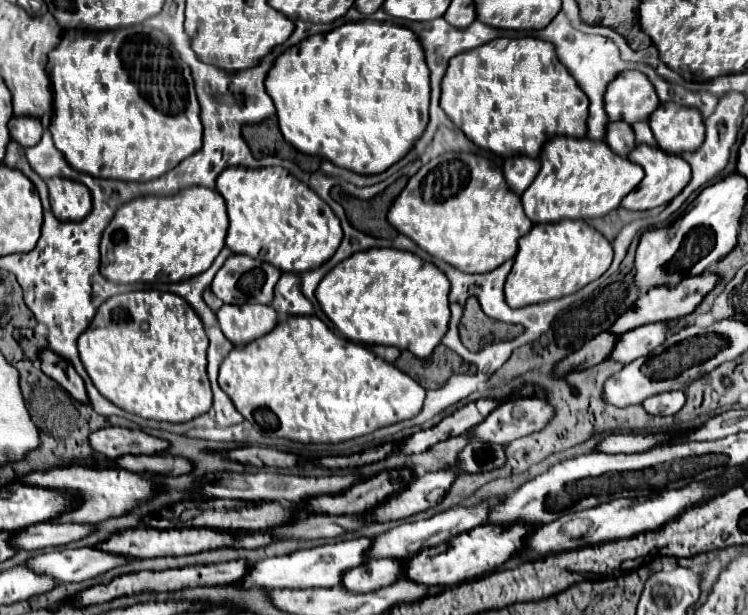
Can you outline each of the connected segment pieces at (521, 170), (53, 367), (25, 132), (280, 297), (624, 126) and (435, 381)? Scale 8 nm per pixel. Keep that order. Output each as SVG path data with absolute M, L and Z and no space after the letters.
M514 155L504 161L506 183L518 195L528 189L528 183L532 183L532 179L536 177L536 171L540 171L540 161L526 155Z
M46 349L46 351L40 353L40 361L42 361L42 371L50 379L54 379L60 387L64 387L78 403L90 405L90 399L88 399L88 393L86 393L82 377L74 371L74 367L66 359L62 359L54 351Z
M12 117L10 119L10 135L22 147L32 147L42 137L42 125L36 117Z
M284 273L276 285L272 307L282 315L314 315L314 305L300 291L300 277Z
M608 123L604 141L620 157L628 157L630 151L636 147L636 139L634 139L632 127L628 127L628 123Z
M438 345L428 361L420 361L412 353L402 351L402 355L394 361L394 365L406 375L410 375L412 379L416 379L424 389L442 387L454 373L466 373L466 371L474 373L476 371L474 365L468 365L452 349L444 345Z

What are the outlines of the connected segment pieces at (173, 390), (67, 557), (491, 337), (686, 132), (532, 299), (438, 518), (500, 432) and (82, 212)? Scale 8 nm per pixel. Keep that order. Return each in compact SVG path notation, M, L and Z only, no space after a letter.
M156 289L114 295L98 309L94 321L78 339L82 365L108 401L138 417L170 423L186 423L212 407L212 391L206 377L206 349L206 329L192 307L178 295Z
M56 549L50 553L44 553L36 559L28 561L28 567L36 567L38 571L52 571L52 575L56 575L56 579L60 579L60 583L68 583L68 581L86 581L92 577L98 577L114 567L122 567L126 563L130 563L132 559L126 555L114 555L114 553L106 553L100 549Z
M470 297L460 321L460 339L470 351L480 351L488 343L511 341L524 332L522 325L506 325L482 313L480 303Z
M662 103L650 113L648 125L656 145L670 155L696 151L700 143L704 143L704 119L694 107Z
M566 219L560 223L534 225L532 231L520 239L514 267L506 279L506 303L518 309L572 295L604 275L612 257L610 241L584 221Z
M478 503L474 507L452 507L444 513L424 519L424 521L398 525L398 527L390 529L388 533L374 537L370 549L364 553L364 557L366 559L408 559L408 555L416 555L416 551L422 551L424 547L436 547L464 531L470 531L472 527L484 523L484 515L488 515L488 507L490 507L490 503Z
M520 399L520 403L504 403L504 407L498 407L480 423L480 427L472 427L472 435L476 441L486 443L510 443L514 439L532 435L540 429L544 429L554 419L554 407L550 403L544 403L544 399Z
M62 177L46 179L52 213L60 221L82 221L92 209L92 195L84 183Z

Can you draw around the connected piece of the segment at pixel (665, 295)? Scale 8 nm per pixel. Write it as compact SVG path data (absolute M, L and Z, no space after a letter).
M704 271L702 275L690 275L690 277L684 277L676 287L654 287L650 289L648 293L640 295L640 299L636 301L636 307L628 309L614 325L610 331L620 331L626 333L630 329L636 329L640 325L648 325L648 323L656 323L656 321L670 321L670 319L678 319L678 317L684 317L688 313L692 313L700 303L702 299L720 283L720 275L718 273L712 273L712 271Z

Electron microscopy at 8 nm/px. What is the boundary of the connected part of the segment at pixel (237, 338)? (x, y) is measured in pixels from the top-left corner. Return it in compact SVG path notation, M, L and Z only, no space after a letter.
M222 305L216 319L234 345L244 345L272 331L278 323L278 313L270 305Z

